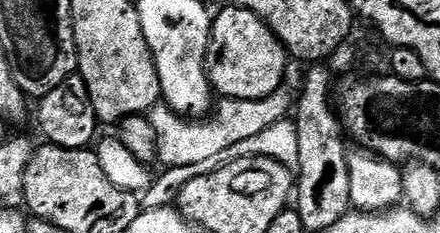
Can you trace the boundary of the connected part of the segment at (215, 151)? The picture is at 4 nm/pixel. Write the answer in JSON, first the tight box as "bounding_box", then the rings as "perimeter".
{"bounding_box":[147,88,291,171],"perimeter":[[[282,88],[271,96],[259,100],[221,98],[207,120],[184,118],[164,104],[154,106],[147,117],[151,128],[155,128],[155,140],[159,140],[157,162],[160,165],[170,166],[173,170],[190,169],[189,171],[204,167],[201,166],[204,162],[212,164],[215,156],[219,156],[219,152],[223,152],[226,148],[235,148],[235,144],[271,128],[271,124],[286,121],[288,114],[285,113],[288,110],[290,113],[291,110],[291,94],[289,98],[287,90]]]}

